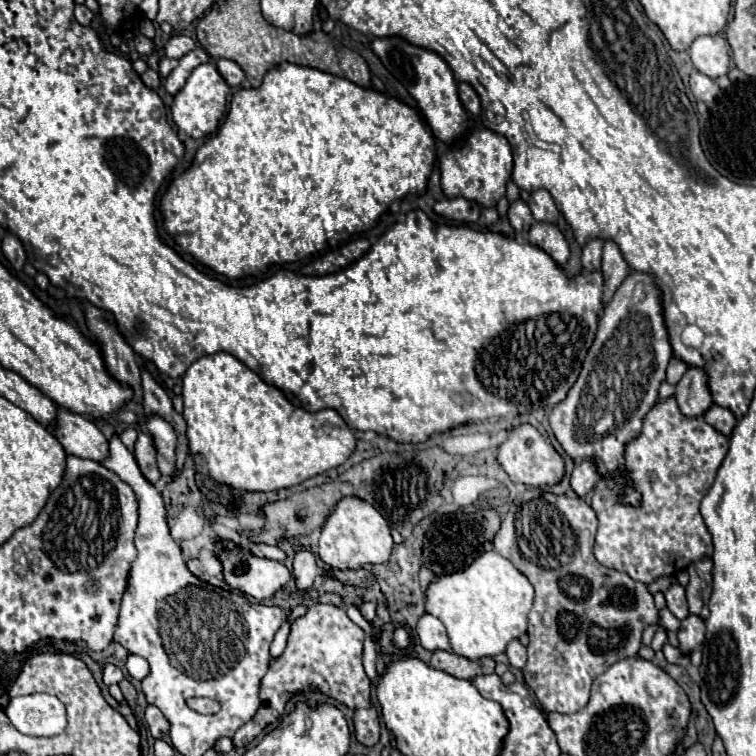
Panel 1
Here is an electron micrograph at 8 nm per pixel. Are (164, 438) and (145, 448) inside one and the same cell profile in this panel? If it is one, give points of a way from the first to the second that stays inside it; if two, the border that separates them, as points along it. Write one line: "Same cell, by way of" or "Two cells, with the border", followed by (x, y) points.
Two cells, with the border (144, 429), (153, 436), (155, 441), (157, 466), (163, 479)

